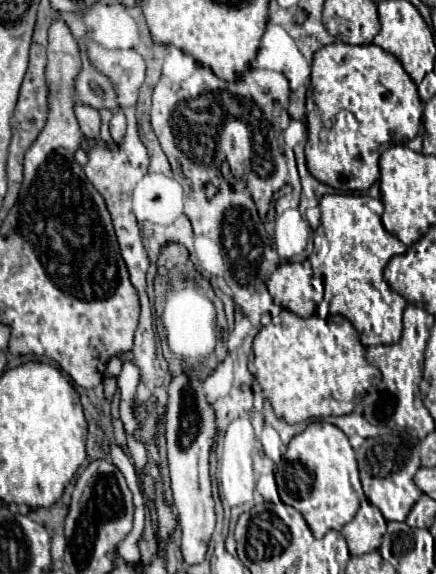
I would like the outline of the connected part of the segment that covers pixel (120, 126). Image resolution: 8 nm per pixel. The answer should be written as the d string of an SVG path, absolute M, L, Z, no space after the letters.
M116 110L114 116L112 116L112 120L110 120L110 134L112 134L114 142L120 142L122 136L124 136L124 132L126 132L126 118L124 118L124 112Z

